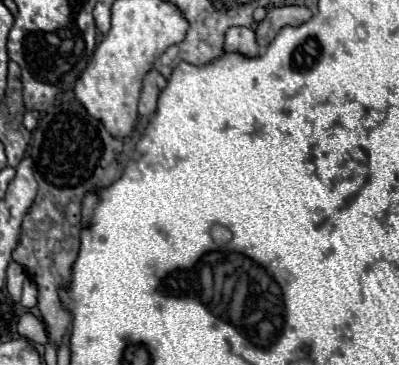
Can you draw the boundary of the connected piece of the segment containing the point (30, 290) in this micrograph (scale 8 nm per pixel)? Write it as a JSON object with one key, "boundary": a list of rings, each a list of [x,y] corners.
{"boundary":[[[26,279],[24,291],[22,291],[22,305],[24,305],[26,309],[32,309],[32,307],[36,305],[36,295],[38,295],[36,283],[32,283],[32,279]]]}

